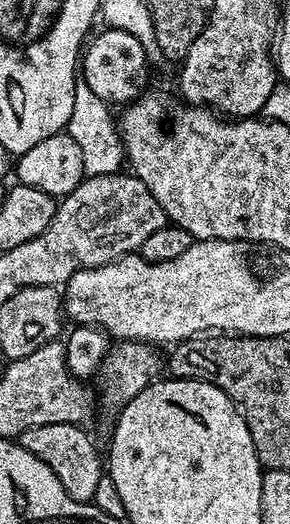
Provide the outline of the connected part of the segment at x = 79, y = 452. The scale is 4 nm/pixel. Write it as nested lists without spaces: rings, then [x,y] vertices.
[[[47,424],[34,426],[34,430],[26,430],[18,437],[18,443],[30,450],[34,458],[42,458],[50,470],[54,470],[54,478],[62,482],[66,494],[83,504],[95,501],[98,482],[102,475],[102,452],[96,449],[96,444],[84,433],[79,424]]]

